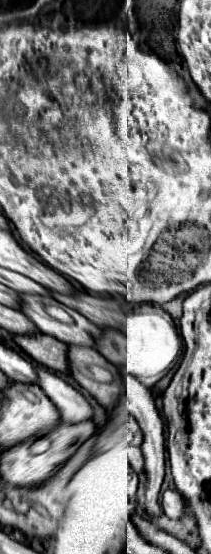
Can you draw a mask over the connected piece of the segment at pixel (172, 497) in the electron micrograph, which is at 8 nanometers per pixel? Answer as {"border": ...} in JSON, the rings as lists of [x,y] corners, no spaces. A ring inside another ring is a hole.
{"border":[[[167,489],[167,491],[163,493],[161,505],[163,505],[163,511],[165,511],[165,515],[167,515],[169,519],[181,519],[183,513],[185,513],[185,499],[179,495],[179,491]]]}

